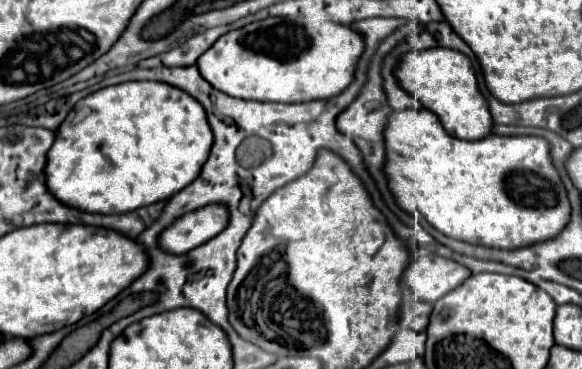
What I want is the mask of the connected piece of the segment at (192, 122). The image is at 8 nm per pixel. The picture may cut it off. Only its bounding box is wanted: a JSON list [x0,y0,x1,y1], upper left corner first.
[45,82,213,214]

